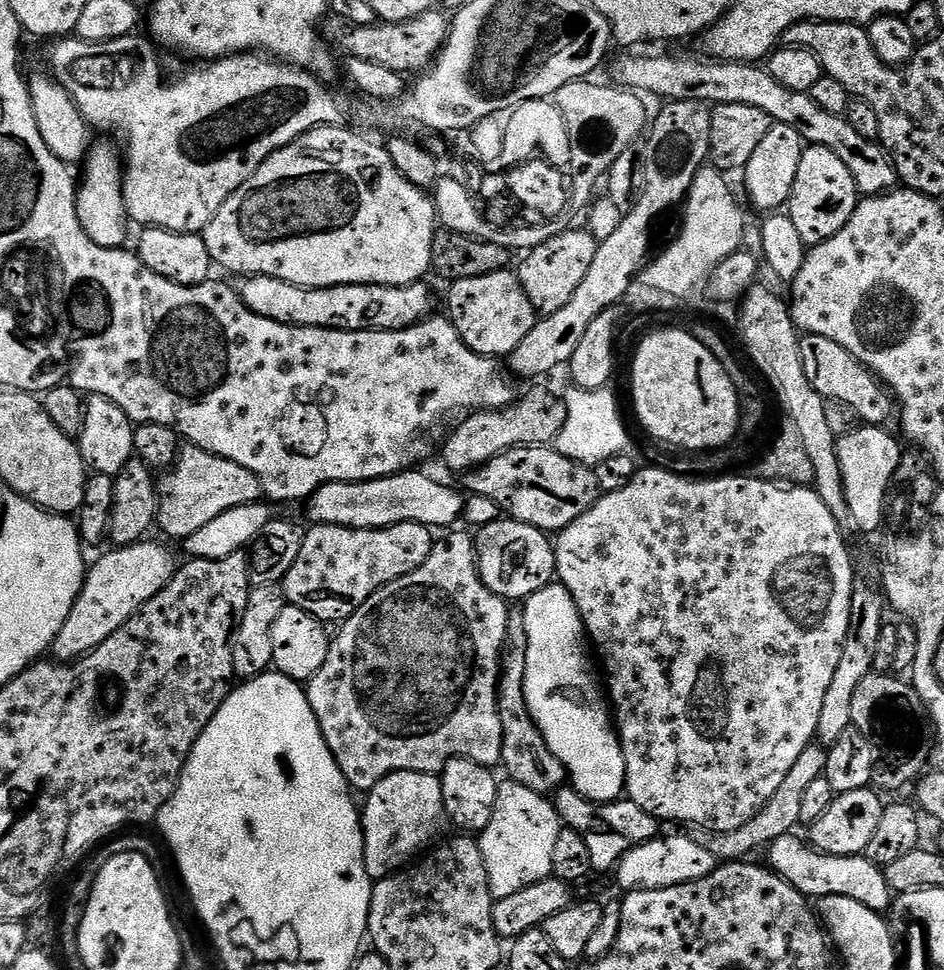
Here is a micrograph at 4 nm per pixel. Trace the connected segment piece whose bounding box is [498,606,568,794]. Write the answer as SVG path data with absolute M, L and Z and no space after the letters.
M516 606L509 611L504 648L500 651L500 689L498 708L502 718L502 758L500 764L505 768L507 779L526 786L541 794L555 794L565 787L568 772L562 762L550 750L546 738L538 730L530 710L526 706L526 618L523 607Z

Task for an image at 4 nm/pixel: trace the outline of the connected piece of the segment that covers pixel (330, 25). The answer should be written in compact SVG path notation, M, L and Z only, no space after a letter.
M433 10L423 12L421 16L415 16L409 20L393 20L391 22L377 22L370 26L348 27L339 18L328 18L323 21L322 35L333 49L339 50L340 47L344 47L343 55L345 57L353 56L354 58L363 58L365 62L379 62L380 65L386 66L389 70L401 74L409 74L408 72L420 74L436 59L436 55L440 53L440 49L443 48L444 42L448 38L450 20L447 15L444 17L443 14L445 15L443 11Z

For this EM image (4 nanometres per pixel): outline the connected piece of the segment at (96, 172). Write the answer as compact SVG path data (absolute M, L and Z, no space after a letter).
M93 143L89 147L88 155L82 165L84 181L81 179L76 193L76 209L78 218L82 222L84 232L98 246L107 248L123 248L128 236L128 211L124 201L124 170L122 156L116 153L112 144Z

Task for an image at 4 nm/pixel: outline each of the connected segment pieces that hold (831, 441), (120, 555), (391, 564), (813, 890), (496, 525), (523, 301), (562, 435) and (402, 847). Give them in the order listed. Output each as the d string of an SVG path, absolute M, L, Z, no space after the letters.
M757 282L744 293L739 301L740 332L748 343L748 356L756 363L756 368L768 379L776 400L780 403L783 415L794 426L798 426L798 434L802 438L802 446L806 446L806 455L814 465L814 487L818 498L826 502L830 514L841 522L849 519L848 503L844 497L844 486L840 482L840 466L836 462L836 442L838 437L830 434L830 426L826 419L825 399L814 386L810 386L810 378L806 378L806 370L802 370L802 350L800 336L789 305L780 301L776 292L763 288Z
M148 543L130 544L126 548L111 550L93 568L91 565L87 569L82 590L50 649L57 661L79 660L81 656L87 656L102 646L102 642L106 642L114 630L122 627L143 604L150 602L154 594L161 592L171 582L178 560L162 545Z
M412 521L372 529L322 524L309 527L304 534L302 550L282 581L284 599L319 620L346 621L370 594L418 570L418 566L430 558L433 543L433 529Z
M789 834L778 838L769 844L766 849L767 867L776 872L794 890L798 890L803 896L819 898L822 896L841 896L842 898L854 898L854 902L862 902L870 910L881 914L889 911L894 900L892 888L886 882L884 869L879 864L870 862L862 856L839 856L838 854L826 854L818 849L804 844L799 840L799 835Z
M511 518L490 522L475 533L476 565L485 586L509 602L523 602L557 579L553 541L534 526Z
M505 270L502 272L491 272L474 278L462 278L453 280L447 285L448 309L446 315L451 320L454 330L466 342L470 350L474 350L480 356L489 358L506 358L534 330L538 319L534 306L530 306L530 298L526 298L526 290L522 290L522 282L515 271Z
M569 387L568 393L563 393L562 399L566 406L566 426L556 435L554 447L557 452L561 452L566 458L570 458L579 464L594 466L602 462L602 458L614 458L614 454L625 451L629 446L628 432L624 429L624 420L620 417L620 408L616 405L616 396L608 388L595 388L586 390L585 388Z
M392 772L374 785L365 800L364 861L373 882L415 861L437 839L440 823L443 825L446 820L440 777L430 772Z

